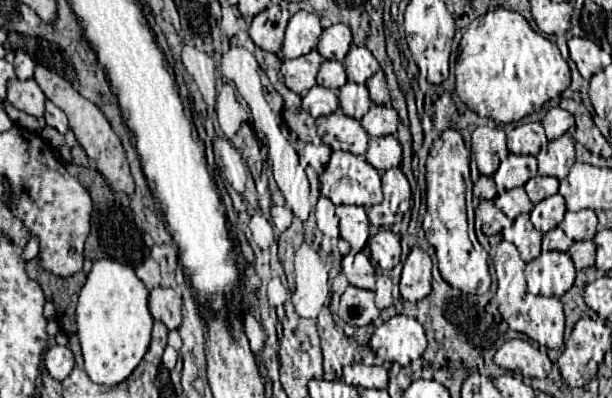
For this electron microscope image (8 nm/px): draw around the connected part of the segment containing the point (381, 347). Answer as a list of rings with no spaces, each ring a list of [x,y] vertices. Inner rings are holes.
[[[393,316],[375,328],[371,336],[371,348],[375,354],[383,352],[385,360],[407,366],[425,352],[427,340],[423,326],[415,318]]]

